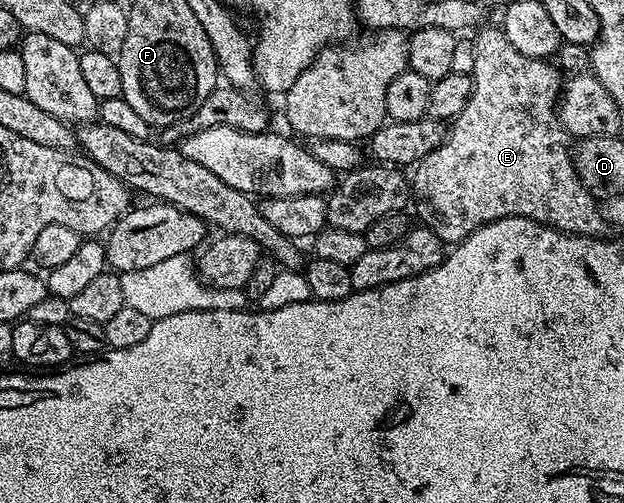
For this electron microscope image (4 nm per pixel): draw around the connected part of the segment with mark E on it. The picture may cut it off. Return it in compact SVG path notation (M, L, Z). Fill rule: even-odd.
M500 27L484 29L482 28L476 34L478 37L474 36L472 38L473 50L475 51L475 67L471 74L473 86L463 111L459 111L459 115L454 117L448 126L445 142L439 147L435 147L435 151L431 151L431 155L427 155L424 159L417 162L412 170L412 173L414 172L413 177L411 173L411 197L414 202L417 200L417 213L425 220L422 221L424 228L435 231L435 235L439 235L441 242L449 247L457 245L463 239L467 239L479 227L504 217L526 217L532 221L550 225L551 228L557 229L561 233L574 233L580 237L602 236L606 232L604 229L607 228L607 222L602 213L602 206L599 204L598 198L594 197L587 187L583 187L583 183L573 166L571 138L562 129L561 121L557 118L557 103L563 84L562 70L548 60L539 57L528 57L519 51L515 51L515 47L511 47L511 43L505 37L504 29Z

